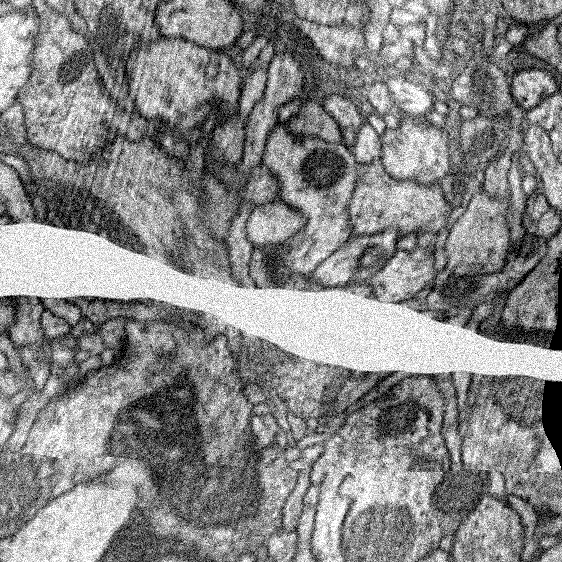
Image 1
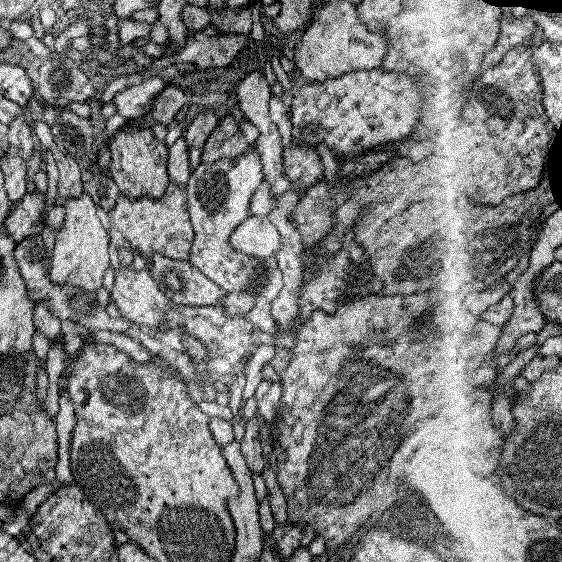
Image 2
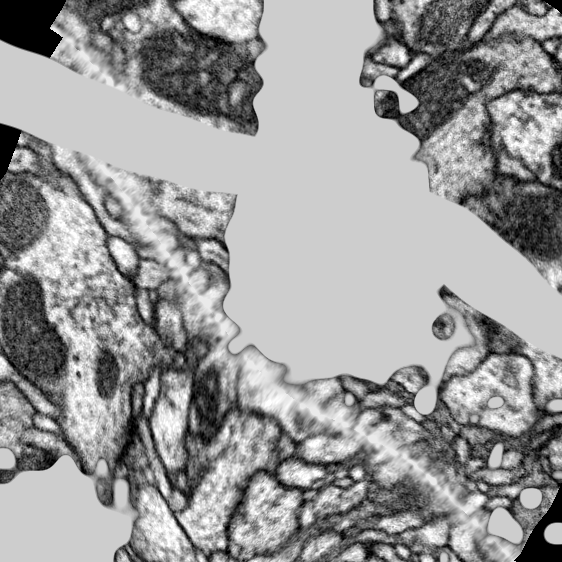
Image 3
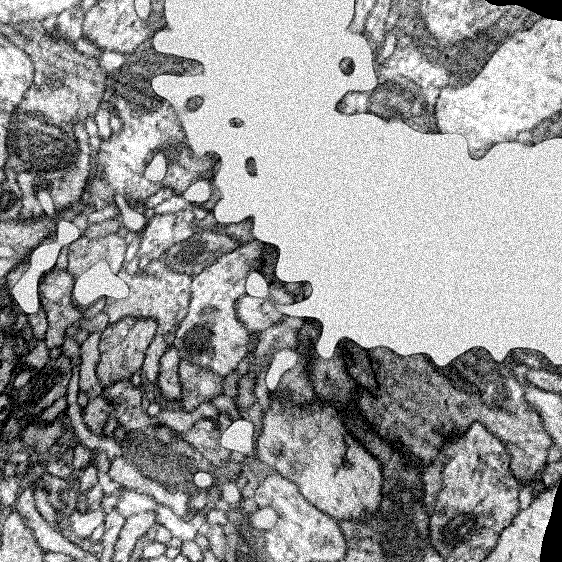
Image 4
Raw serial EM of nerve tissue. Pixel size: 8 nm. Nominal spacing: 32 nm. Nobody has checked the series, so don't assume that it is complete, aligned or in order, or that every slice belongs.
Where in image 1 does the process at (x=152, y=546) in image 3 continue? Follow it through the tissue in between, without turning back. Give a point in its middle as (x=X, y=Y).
(x=477, y=242)

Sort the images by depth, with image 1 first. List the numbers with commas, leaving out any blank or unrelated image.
1, 2, 4, 3

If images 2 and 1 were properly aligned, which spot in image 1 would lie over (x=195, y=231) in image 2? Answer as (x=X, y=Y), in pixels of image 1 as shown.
(x=345, y=206)

